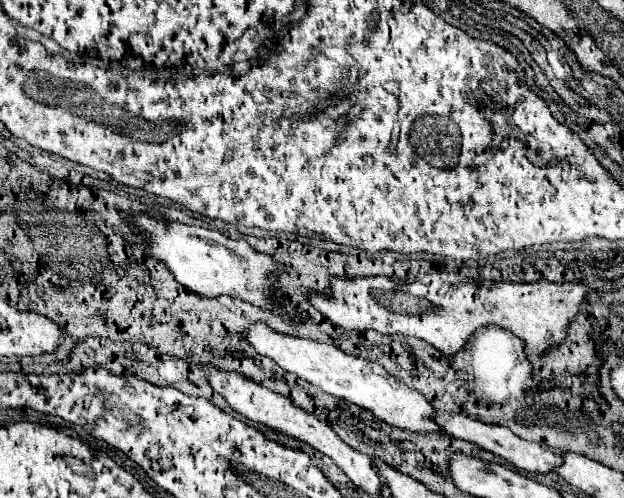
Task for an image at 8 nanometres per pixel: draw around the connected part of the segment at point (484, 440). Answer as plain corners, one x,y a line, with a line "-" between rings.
438,412
434,416
434,422
440,426
440,430
444,430
444,434
452,436
452,438
462,438
462,440
468,440
468,442
474,442
478,444
482,450
488,450
492,454
498,454
502,456
504,460
508,460
510,464
522,468
522,470
530,470
530,472
550,472
554,470
556,466
560,466
562,458
552,452
550,448
544,448
536,442
526,442
518,436
514,436
506,426
498,426
498,424
484,424
484,422
478,422
466,414
452,414
452,412

